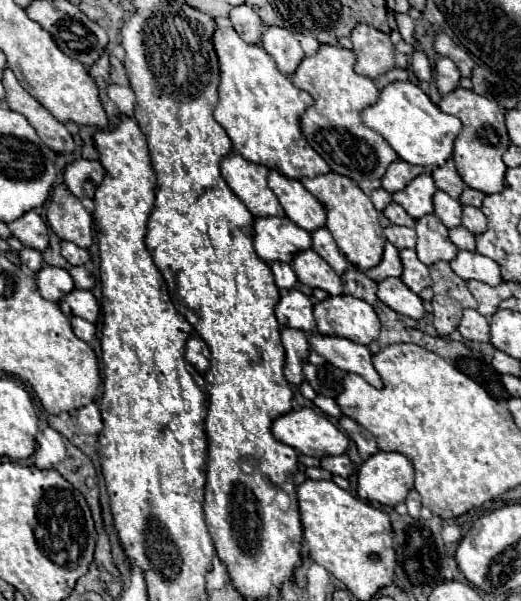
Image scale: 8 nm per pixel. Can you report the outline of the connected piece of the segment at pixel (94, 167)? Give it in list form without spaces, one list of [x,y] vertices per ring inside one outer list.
[[[75,160],[65,170],[65,184],[77,198],[93,198],[103,176],[105,168],[99,160]]]

